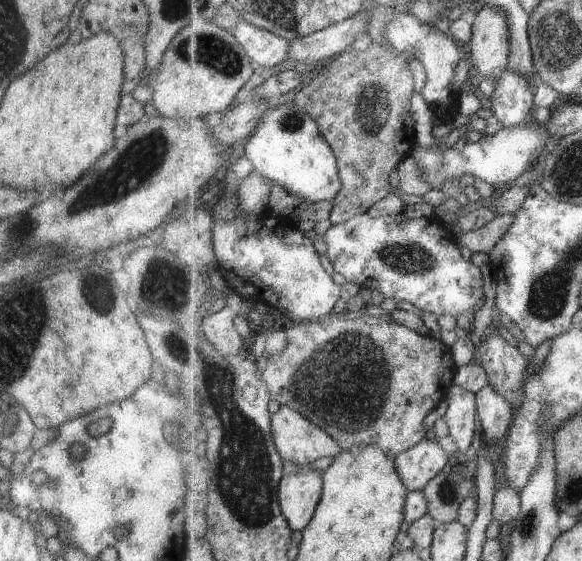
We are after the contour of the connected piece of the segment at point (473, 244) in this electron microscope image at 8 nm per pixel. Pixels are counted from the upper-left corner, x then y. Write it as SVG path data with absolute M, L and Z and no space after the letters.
M515 214L496 216L493 221L482 229L459 233L459 235L455 235L456 241L459 241L458 246L465 247L471 250L472 253L490 255L497 243L504 239L509 227L515 223L515 219Z

